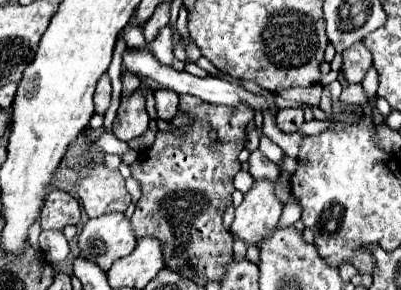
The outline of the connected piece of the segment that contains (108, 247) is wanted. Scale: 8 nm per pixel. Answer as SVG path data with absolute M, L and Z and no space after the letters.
M103 214L89 220L79 234L79 256L99 264L103 272L123 256L129 256L137 244L131 222L123 214Z

